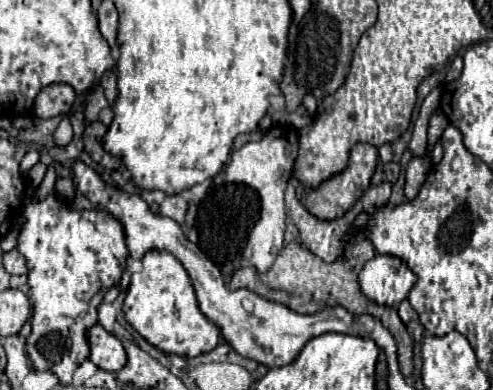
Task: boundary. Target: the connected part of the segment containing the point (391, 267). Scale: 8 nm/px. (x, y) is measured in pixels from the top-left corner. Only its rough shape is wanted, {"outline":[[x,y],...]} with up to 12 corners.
{"outline":[[381,254],[359,274],[363,294],[399,306],[417,276],[401,258]]}

